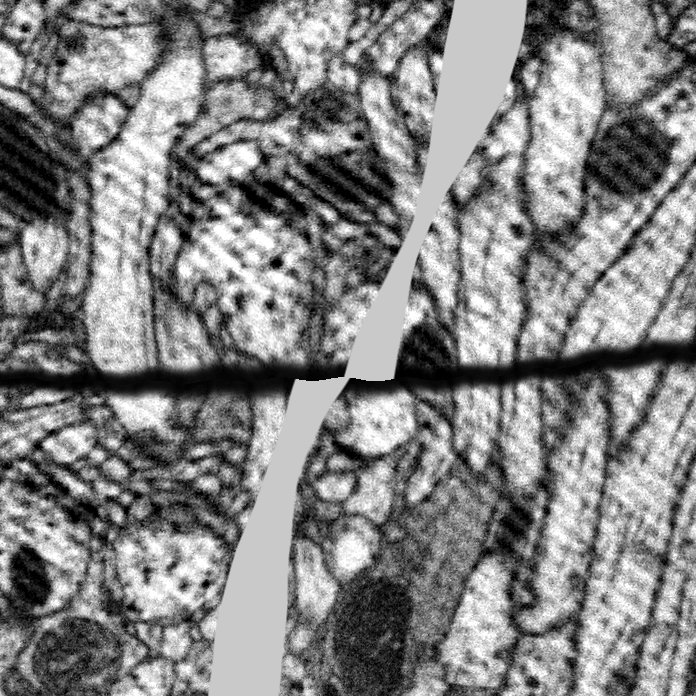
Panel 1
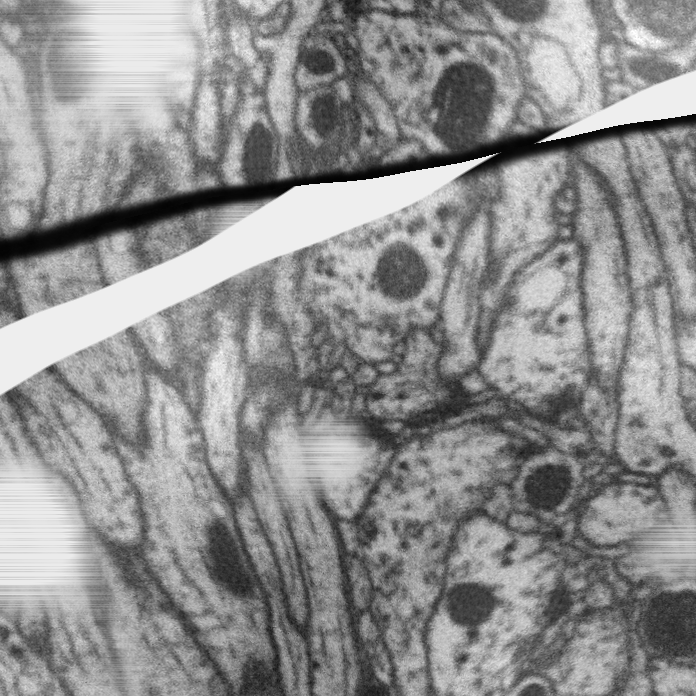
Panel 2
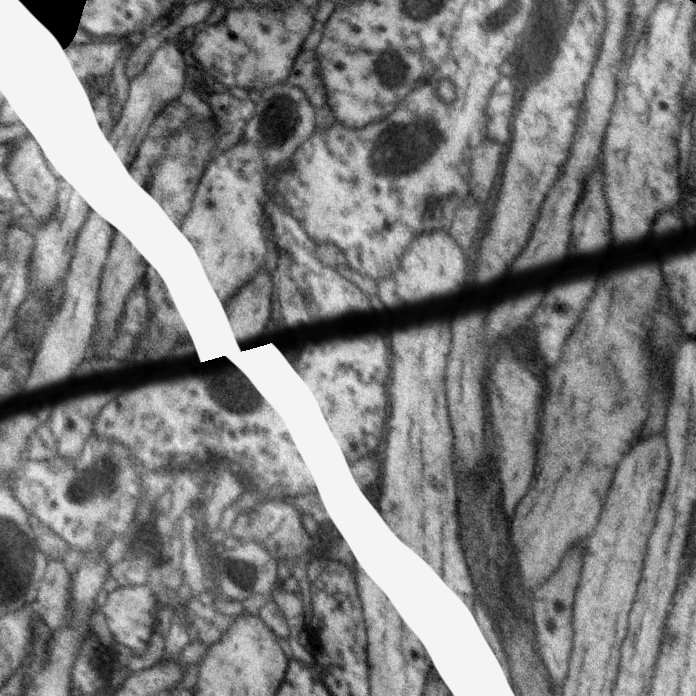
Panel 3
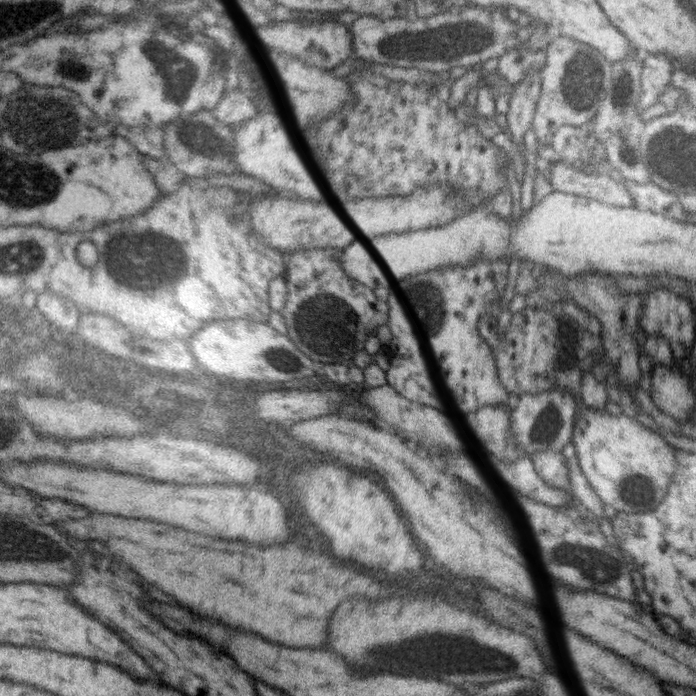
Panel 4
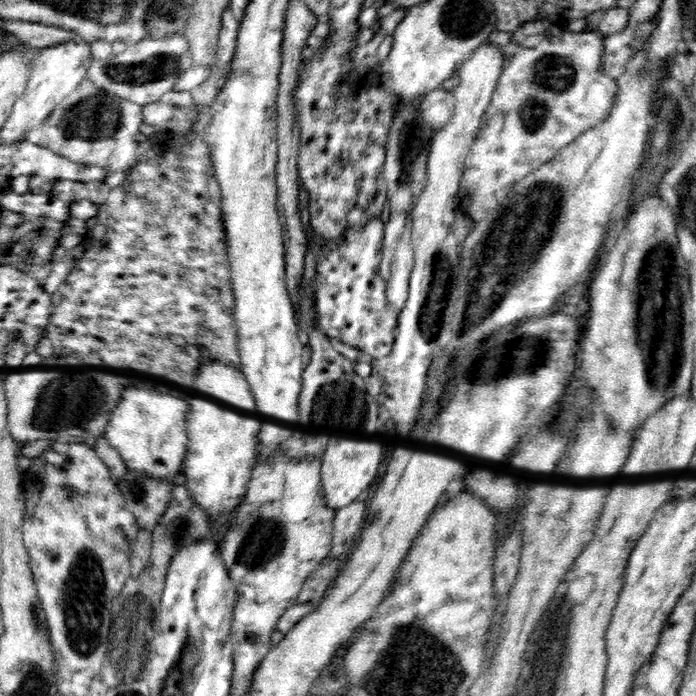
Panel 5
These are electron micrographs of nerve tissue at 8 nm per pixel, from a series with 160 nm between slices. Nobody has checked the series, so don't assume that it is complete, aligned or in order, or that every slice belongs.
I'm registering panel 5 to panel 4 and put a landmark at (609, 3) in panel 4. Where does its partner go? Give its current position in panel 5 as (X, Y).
(7, 90)

